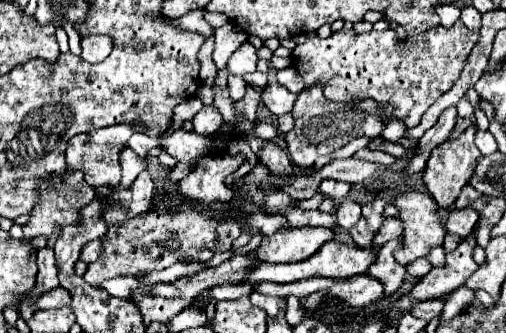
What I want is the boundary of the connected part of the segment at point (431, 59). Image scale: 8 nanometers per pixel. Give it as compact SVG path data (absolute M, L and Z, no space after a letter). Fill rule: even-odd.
M462 21L450 29L438 25L404 41L396 38L394 30L370 31L358 35L356 31L336 31L326 39L308 37L300 47L292 49L292 65L300 71L306 87L316 81L324 83L324 95L332 101L356 101L372 97L382 107L382 121L388 115L404 119L406 127L416 127L428 107L446 93L478 41L476 31L468 31ZM356 47L356 57L354 57Z

